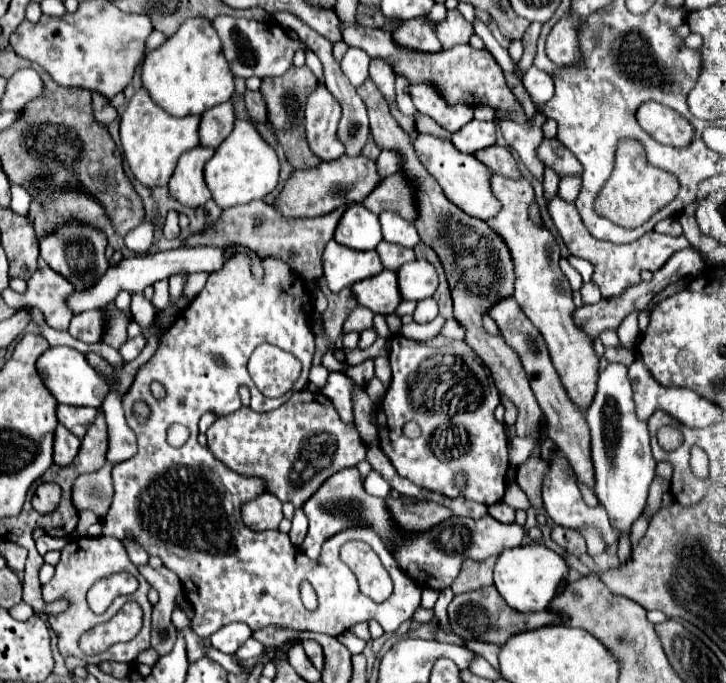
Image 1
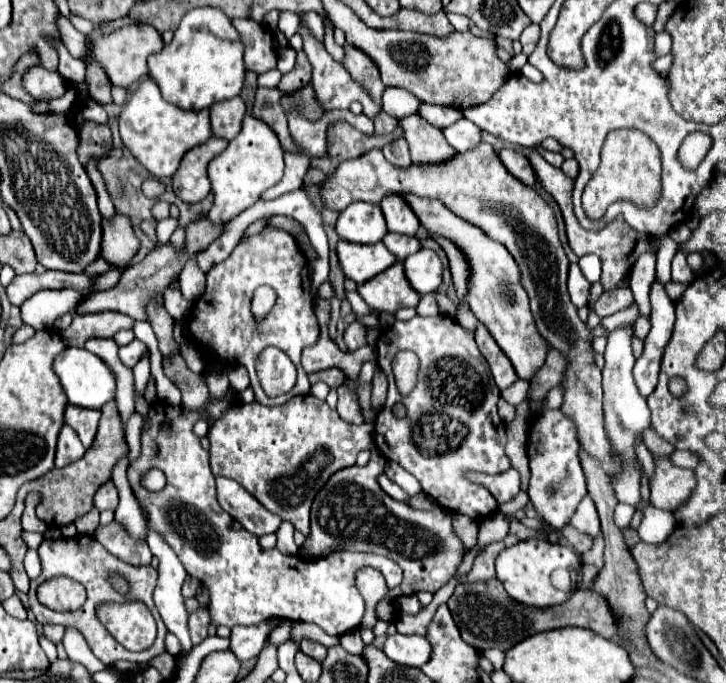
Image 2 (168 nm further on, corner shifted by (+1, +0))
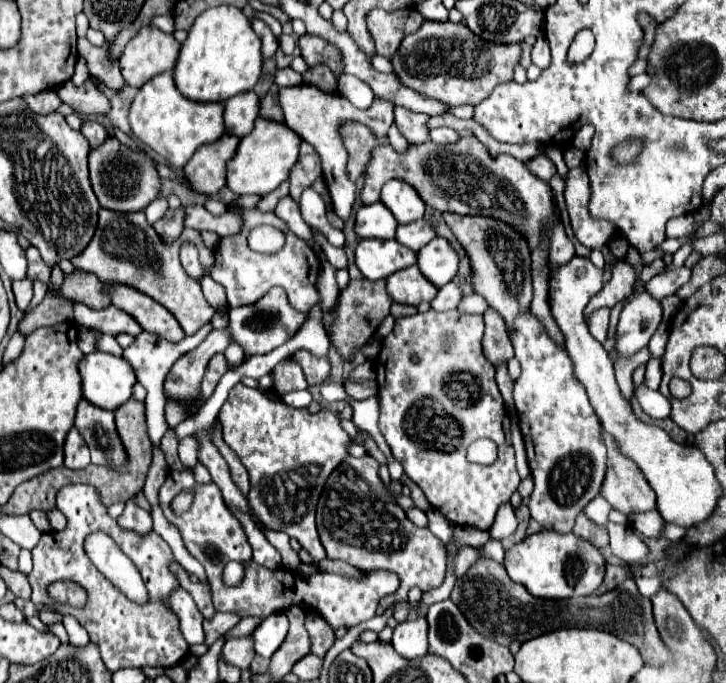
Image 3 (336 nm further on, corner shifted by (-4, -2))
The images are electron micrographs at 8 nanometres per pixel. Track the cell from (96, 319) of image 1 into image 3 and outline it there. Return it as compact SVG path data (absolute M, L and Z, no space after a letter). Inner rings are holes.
M76 303L74 305L74 321L78 325L98 329L100 333L108 333L108 335L128 333L128 335L136 337L138 333L142 333L142 327L138 325L138 321L134 317L130 317L126 311L118 309L116 305L110 305L102 311L94 311L82 303Z

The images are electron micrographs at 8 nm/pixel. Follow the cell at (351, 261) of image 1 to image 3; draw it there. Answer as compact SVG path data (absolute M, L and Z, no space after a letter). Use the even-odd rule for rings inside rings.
M362 239L356 247L356 265L370 281L386 279L394 271L406 269L416 263L416 253L406 249L396 239Z

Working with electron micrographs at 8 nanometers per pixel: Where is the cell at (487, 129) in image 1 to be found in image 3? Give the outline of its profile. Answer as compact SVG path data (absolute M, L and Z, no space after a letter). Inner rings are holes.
M438 127L430 131L430 137L434 143L454 143L458 139L458 133L448 127Z

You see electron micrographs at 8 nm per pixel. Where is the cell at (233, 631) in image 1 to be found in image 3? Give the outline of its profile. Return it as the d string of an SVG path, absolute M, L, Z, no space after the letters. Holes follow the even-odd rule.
M272 613L252 633L256 641L254 645L256 653L262 657L272 657L286 639L286 633L288 633L288 617L284 613Z

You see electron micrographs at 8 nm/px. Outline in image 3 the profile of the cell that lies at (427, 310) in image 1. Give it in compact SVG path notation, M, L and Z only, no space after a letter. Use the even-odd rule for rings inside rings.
M450 281L448 285L444 285L438 291L436 299L432 301L432 309L434 311L452 311L460 305L460 301L462 301L462 289L458 287L456 281Z

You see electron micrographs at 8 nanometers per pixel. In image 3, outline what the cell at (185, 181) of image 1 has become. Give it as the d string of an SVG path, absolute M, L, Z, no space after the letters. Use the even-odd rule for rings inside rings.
M222 135L214 145L202 145L184 167L184 177L192 189L204 195L216 195L226 185L226 163L234 157L240 139Z

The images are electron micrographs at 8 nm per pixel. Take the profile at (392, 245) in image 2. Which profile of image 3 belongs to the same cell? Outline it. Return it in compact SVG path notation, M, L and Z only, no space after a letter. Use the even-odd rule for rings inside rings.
M426 219L412 221L410 225L398 225L398 229L396 229L396 239L402 245L410 247L412 251L420 251L434 237L436 237L436 233Z

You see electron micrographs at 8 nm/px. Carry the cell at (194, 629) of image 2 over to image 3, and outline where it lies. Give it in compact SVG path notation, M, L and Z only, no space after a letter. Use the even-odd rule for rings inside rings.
M216 613L210 619L204 619L204 633L206 633L206 645L210 647L220 635L228 633L242 617L238 613Z

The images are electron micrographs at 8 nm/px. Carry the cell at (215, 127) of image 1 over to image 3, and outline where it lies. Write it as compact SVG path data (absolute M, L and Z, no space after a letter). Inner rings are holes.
M254 91L240 93L238 97L230 97L230 101L226 101L224 107L226 133L244 137L254 129L254 119L260 111L260 97Z

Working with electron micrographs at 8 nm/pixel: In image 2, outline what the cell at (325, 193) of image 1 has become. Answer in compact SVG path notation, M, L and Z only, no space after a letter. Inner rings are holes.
M481 143L469 153L459 153L455 159L441 165L411 165L407 169L391 165L383 157L381 149L373 149L357 159L341 163L333 175L327 175L325 181L319 183L321 201L331 211L343 211L353 201L379 203L391 193L415 193L443 201L455 215L467 223L473 223L475 227L481 227L485 235L505 245L513 259L517 259L517 265L521 267L521 285L531 299L531 313L539 333L551 347L567 357L567 367L561 379L561 383L565 383L565 401L561 411L573 419L581 445L603 463L607 473L613 473L617 469L617 461L611 457L609 441L603 429L601 369L593 357L593 335L579 319L577 307L569 303L567 257L559 243L553 209L533 187L527 187L509 175L497 159L495 149L487 143Z

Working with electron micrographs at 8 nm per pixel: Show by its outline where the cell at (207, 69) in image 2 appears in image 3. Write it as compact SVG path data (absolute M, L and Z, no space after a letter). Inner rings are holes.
M222 5L212 7L194 21L188 39L182 43L174 81L182 95L192 101L226 101L238 93L250 91L262 73L260 37L254 33L250 19L242 9Z

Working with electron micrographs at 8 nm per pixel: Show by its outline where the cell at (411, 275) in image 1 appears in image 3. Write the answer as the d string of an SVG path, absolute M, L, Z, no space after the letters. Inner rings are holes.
M434 237L426 247L418 251L420 271L436 287L450 283L456 277L458 263L460 257L456 249L444 237Z

